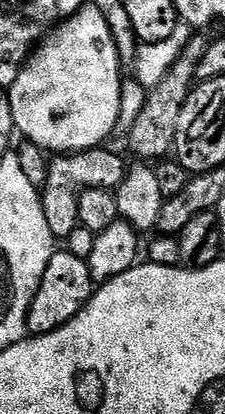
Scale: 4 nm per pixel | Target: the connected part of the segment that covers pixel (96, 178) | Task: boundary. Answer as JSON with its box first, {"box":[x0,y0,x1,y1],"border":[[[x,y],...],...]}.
{"box":[41,149,127,239],"border":[[[86,149],[83,153],[70,153],[67,157],[53,158],[50,161],[50,170],[46,176],[45,185],[41,186],[42,206],[44,207],[44,219],[48,219],[48,227],[56,239],[64,239],[72,235],[78,224],[78,196],[86,189],[117,190],[118,184],[126,178],[127,162],[122,162],[110,149]]]}

